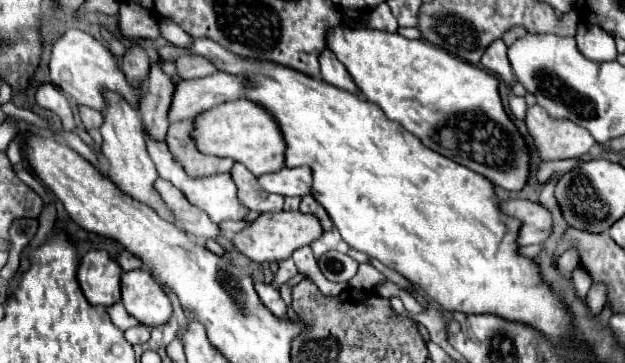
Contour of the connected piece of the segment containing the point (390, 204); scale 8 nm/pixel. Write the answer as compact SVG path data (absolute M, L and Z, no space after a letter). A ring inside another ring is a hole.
M192 38L188 52L204 56L218 70L226 70L246 82L244 98L260 104L280 126L286 144L284 164L288 168L308 166L312 170L312 196L326 208L348 246L362 250L394 268L408 282L422 286L446 310L464 314L490 312L518 320L546 332L552 342L560 342L570 332L570 318L564 312L564 304L540 280L538 266L516 252L520 222L500 212L490 180L426 148L416 136L390 122L378 106L362 100L362 96L310 78L294 68L284 68L282 64L242 60L242 56L226 52L214 40Z

